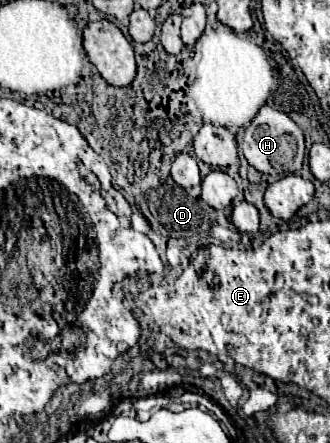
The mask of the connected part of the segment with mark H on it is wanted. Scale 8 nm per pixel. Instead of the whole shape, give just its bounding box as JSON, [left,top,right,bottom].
[242,107,304,177]

